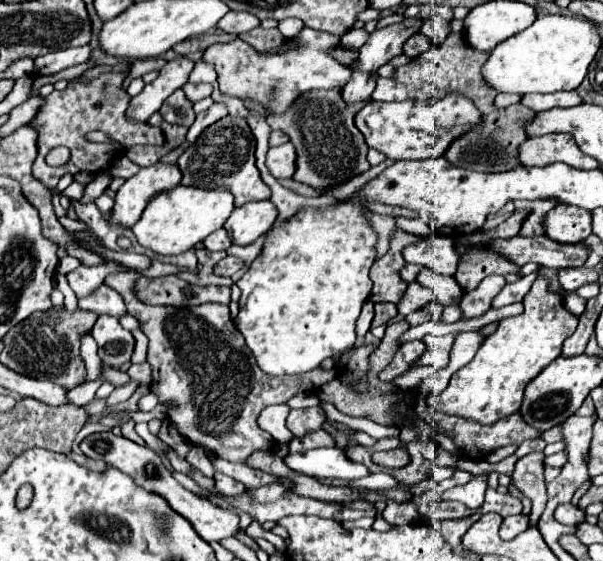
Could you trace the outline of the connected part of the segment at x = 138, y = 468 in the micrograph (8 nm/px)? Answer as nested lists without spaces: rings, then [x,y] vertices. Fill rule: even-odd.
[[[104,431],[104,433],[92,433],[92,435],[88,435],[80,443],[80,449],[90,459],[102,459],[102,461],[106,461],[108,465],[112,465],[112,467],[120,469],[122,473],[130,475],[136,483],[140,483],[140,487],[144,487],[144,489],[148,489],[148,491],[158,493],[160,497],[164,497],[176,513],[180,513],[182,517],[186,517],[192,523],[192,527],[196,529],[196,533],[204,541],[208,541],[208,543],[218,541],[220,543],[226,537],[236,537],[238,535],[240,525],[238,525],[238,515],[236,513],[226,511],[226,509],[218,507],[216,503],[212,503],[212,501],[208,501],[208,499],[204,499],[204,497],[188,491],[188,489],[184,489],[168,471],[164,471],[162,461],[148,447],[136,445],[134,441],[128,441],[124,437],[116,437],[112,431]]]

